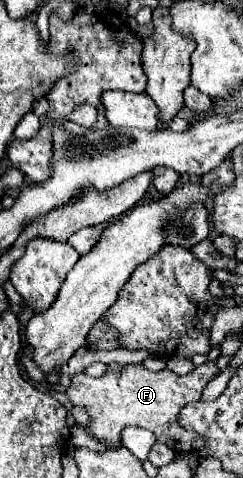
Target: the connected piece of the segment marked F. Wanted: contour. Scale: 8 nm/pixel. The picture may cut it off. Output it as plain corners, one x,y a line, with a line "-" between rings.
207,362
197,366
193,372
185,376
177,376
171,370
151,372
145,366
125,366
121,372
105,370
103,376
87,376
77,372
71,376
71,386
65,390
73,406
83,406
89,414
89,432
93,438
119,446
121,444
121,430
125,426
139,426
151,430
159,442
167,444
177,454
195,452
201,448
203,438
191,430
179,426
177,416
185,404
201,400
203,388
211,378
219,374
215,362

